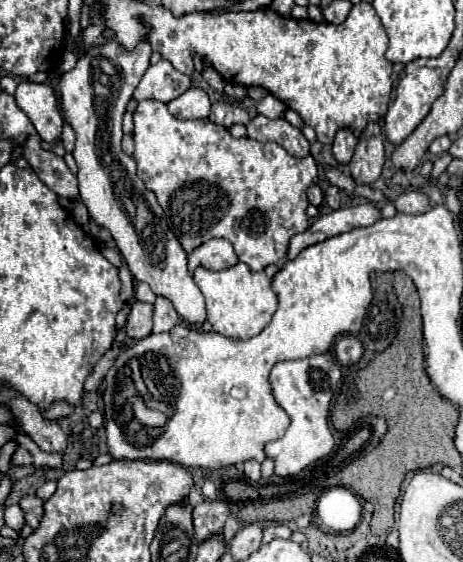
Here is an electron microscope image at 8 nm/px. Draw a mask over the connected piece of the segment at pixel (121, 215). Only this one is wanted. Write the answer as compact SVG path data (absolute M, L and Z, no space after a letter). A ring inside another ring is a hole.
M109 28L103 30L103 36L107 42L91 46L77 60L77 66L63 74L59 82L63 118L77 134L73 156L79 168L81 200L91 220L111 232L133 278L147 282L157 296L163 294L171 298L179 316L199 326L205 320L205 302L201 290L187 272L187 254L169 230L155 194L151 194L137 176L135 160L121 150L121 118L135 86L151 64L151 44L143 38L133 50L125 50Z

